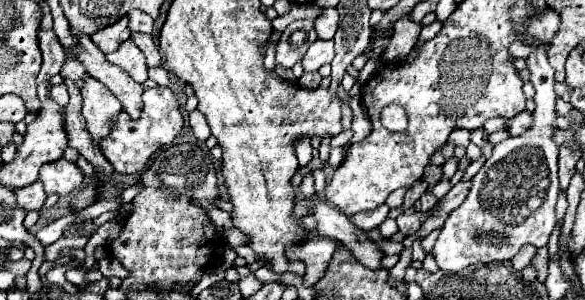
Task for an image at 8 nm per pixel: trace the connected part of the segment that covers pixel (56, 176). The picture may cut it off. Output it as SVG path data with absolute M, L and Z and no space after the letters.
M61 158L57 162L49 162L49 164L41 166L39 180L45 184L47 194L67 196L73 190L81 188L83 174L81 174L81 170L77 168L75 162L69 162L65 158Z

